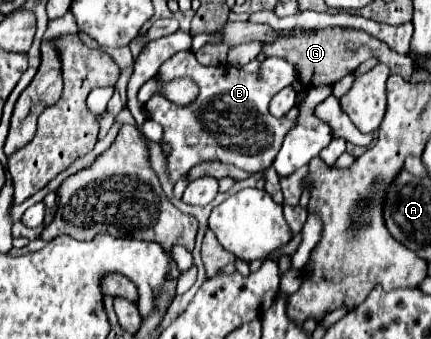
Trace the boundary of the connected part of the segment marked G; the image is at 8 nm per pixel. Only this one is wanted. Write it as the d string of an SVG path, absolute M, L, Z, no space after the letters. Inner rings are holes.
M295 27L291 35L279 35L275 37L275 41L265 43L263 53L267 57L275 55L287 59L295 67L297 79L305 89L319 85L333 85L339 79L343 79L347 73L353 73L367 59L379 59L387 63L391 73L401 75L407 81L413 75L413 61L409 55L399 55L393 49L389 49L383 41L363 31L347 29L347 27L327 27L327 29L311 29L311 31L303 31L301 27Z

